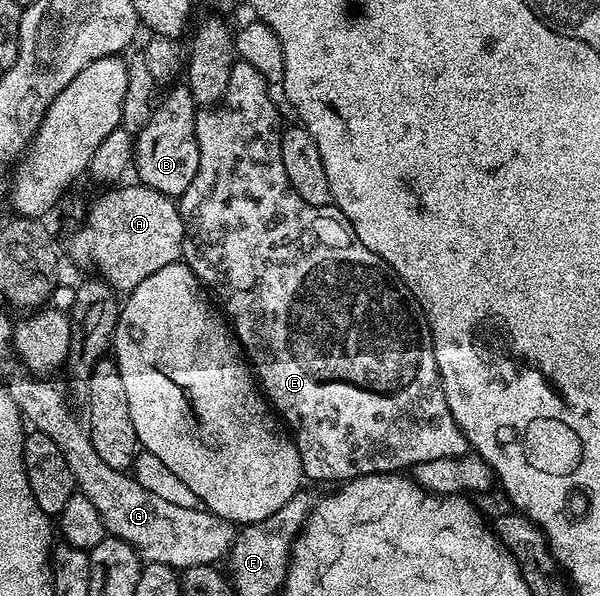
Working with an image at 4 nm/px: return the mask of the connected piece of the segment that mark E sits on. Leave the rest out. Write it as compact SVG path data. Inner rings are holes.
M240 60L234 62L231 80L227 80L227 92L220 103L197 111L195 136L199 144L199 172L195 172L195 180L191 180L187 192L183 192L179 199L185 229L185 239L181 245L185 265L193 269L202 287L211 291L212 297L227 315L236 341L270 407L280 415L283 422L285 417L284 425L291 431L293 442L297 445L301 473L308 481L310 478L313 482L340 484L368 474L405 472L423 461L463 457L470 453L471 447L459 424L455 424L455 416L451 416L451 408L448 407L447 396L441 383L441 373L435 364L431 328L419 300L411 292L411 288L407 288L405 281L379 256L375 256L375 252L371 252L371 248L367 248L363 240L359 240L359 236L355 236L355 228L351 228L343 211L332 204L307 204L307 200L303 200L303 196L299 196L299 192L291 188L291 180L287 180L287 172L283 172L282 129L277 105L271 100L263 76L258 70L251 68L251 64Z

